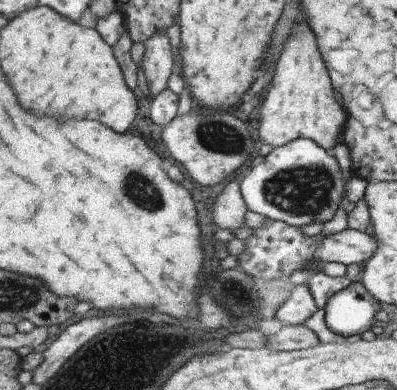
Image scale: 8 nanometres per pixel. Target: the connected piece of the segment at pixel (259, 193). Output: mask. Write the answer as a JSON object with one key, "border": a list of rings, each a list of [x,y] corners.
{"border":[[[304,138],[270,150],[251,164],[250,170],[239,182],[240,195],[247,210],[297,228],[308,226],[311,222],[325,224],[332,220],[344,196],[344,188],[344,178],[332,154]]]}

